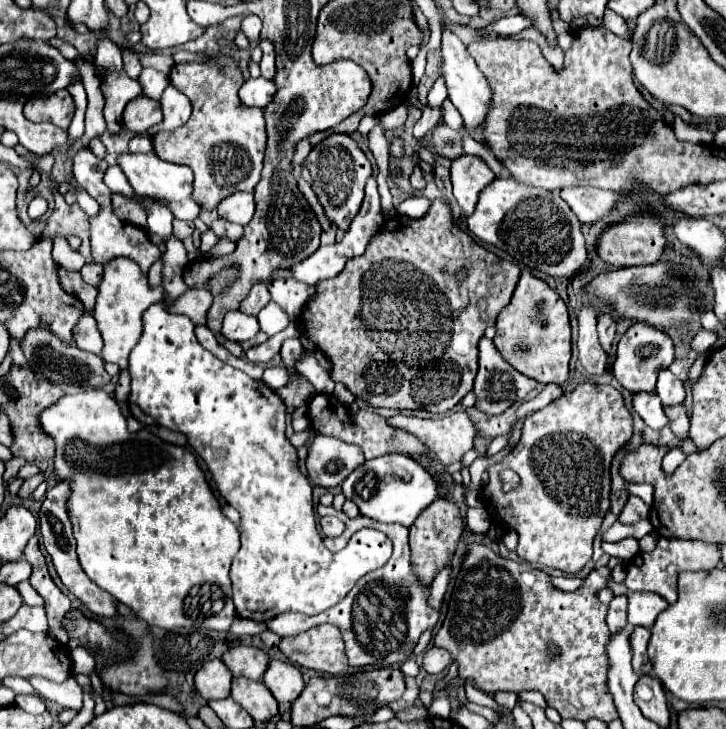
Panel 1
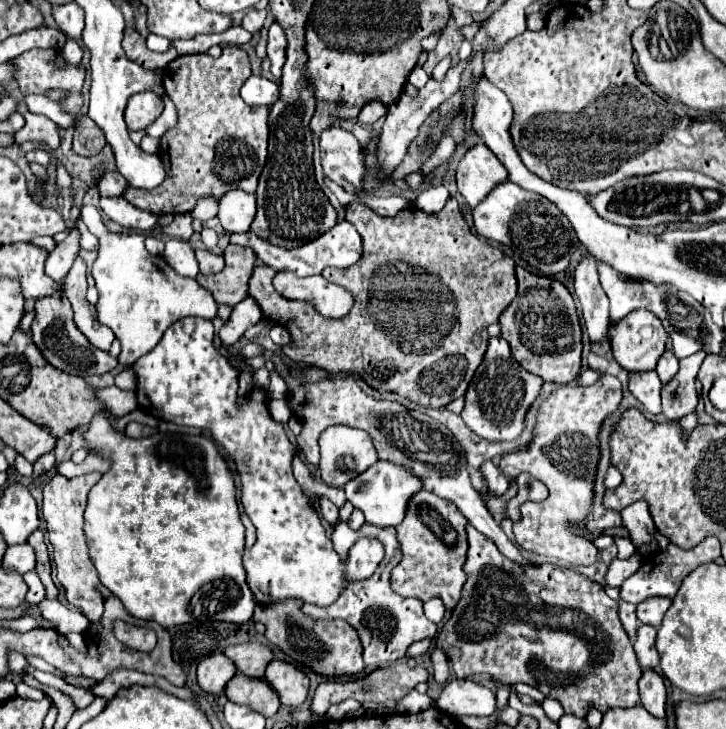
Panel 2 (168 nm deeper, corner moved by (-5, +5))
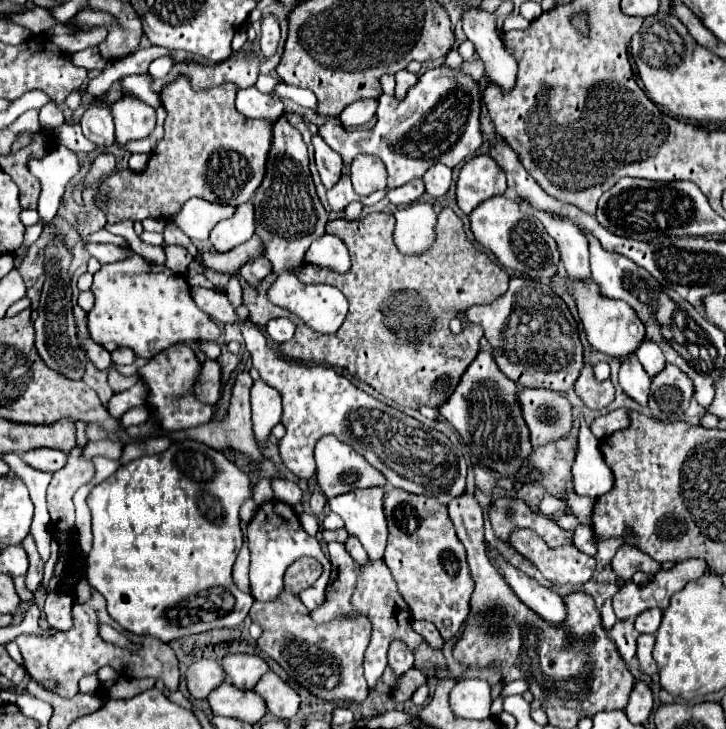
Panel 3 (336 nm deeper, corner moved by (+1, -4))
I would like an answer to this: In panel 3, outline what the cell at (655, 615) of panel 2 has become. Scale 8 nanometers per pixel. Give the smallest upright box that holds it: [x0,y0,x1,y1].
[636,608,662,634]

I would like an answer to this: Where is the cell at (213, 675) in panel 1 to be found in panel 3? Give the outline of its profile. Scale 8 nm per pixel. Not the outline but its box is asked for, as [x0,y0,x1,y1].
[186,660,224,698]

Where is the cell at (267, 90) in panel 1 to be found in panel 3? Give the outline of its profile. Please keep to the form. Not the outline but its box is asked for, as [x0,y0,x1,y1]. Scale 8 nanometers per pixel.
[236,88,284,120]

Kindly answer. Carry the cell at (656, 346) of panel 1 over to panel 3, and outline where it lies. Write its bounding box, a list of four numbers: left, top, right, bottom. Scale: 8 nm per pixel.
[566,278,644,358]

